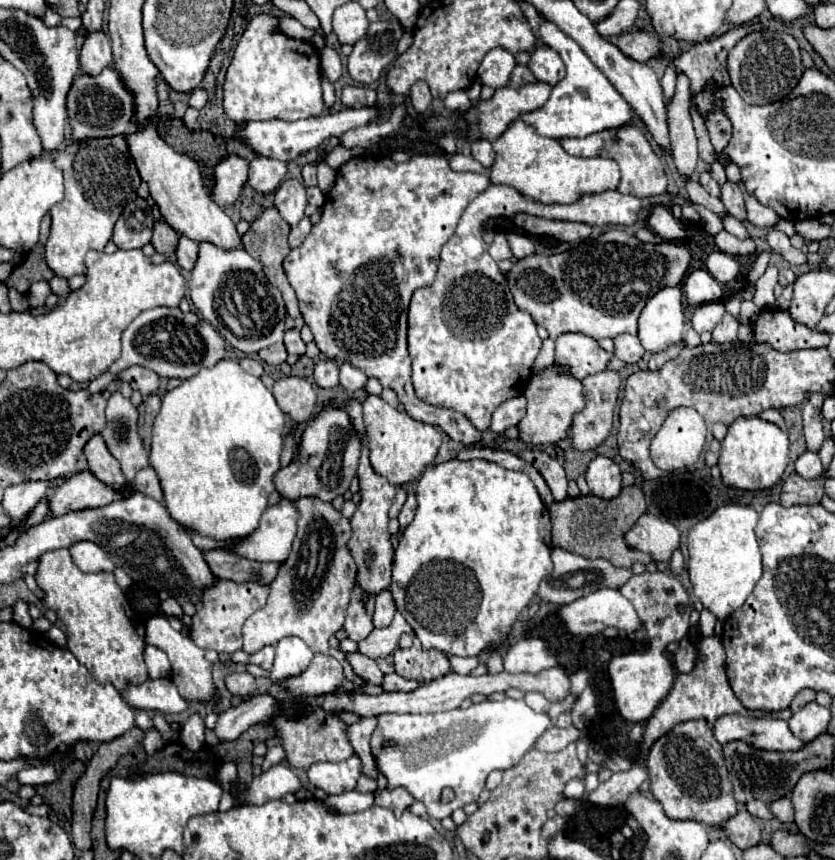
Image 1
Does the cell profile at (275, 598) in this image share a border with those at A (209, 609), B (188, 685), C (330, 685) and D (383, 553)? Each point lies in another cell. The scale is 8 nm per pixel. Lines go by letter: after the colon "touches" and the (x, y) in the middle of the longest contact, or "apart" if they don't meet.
A: touches (252, 614)
B: apart
C: touches (326, 654)
D: touches (350, 550)

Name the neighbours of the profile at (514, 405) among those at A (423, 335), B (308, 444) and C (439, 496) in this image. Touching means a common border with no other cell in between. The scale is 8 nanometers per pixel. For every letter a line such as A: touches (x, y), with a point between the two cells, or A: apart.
A: touches (499, 406)
B: apart
C: apart

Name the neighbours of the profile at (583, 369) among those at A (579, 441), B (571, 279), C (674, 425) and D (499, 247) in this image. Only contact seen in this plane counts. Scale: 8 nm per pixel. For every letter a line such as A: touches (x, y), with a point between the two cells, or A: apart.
A: touches (593, 374)
B: touches (576, 332)
C: apart
D: apart

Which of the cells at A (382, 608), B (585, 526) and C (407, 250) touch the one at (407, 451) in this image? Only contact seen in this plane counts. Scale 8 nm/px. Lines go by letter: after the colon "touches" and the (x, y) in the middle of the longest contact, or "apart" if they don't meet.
A: apart
B: apart
C: touches (421, 420)

